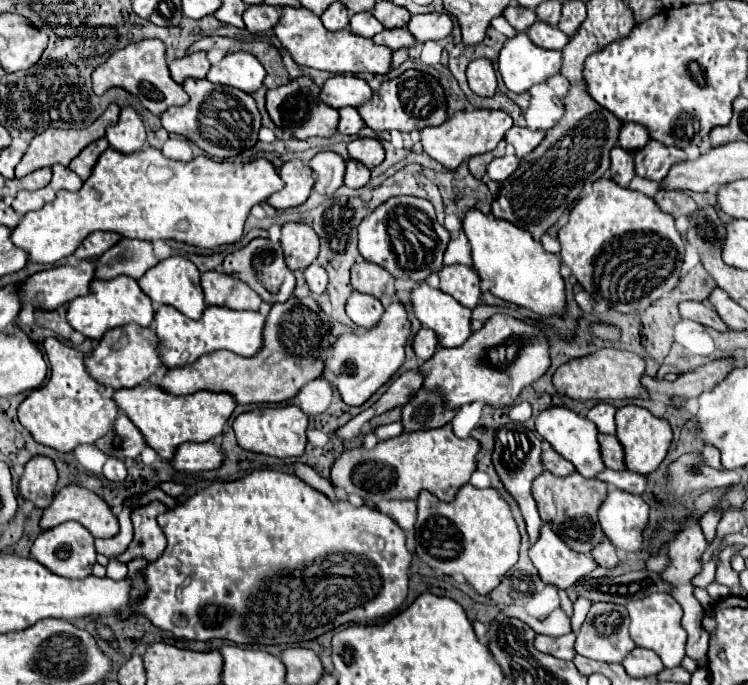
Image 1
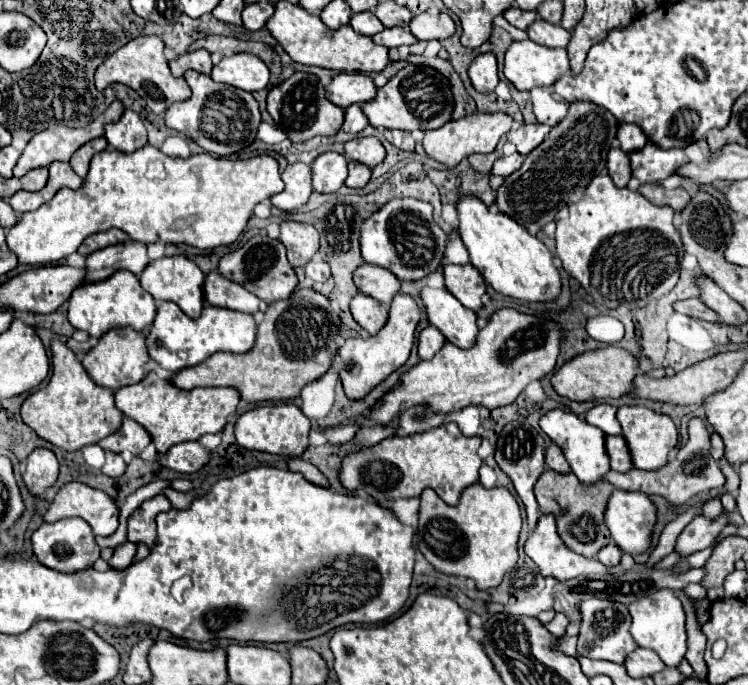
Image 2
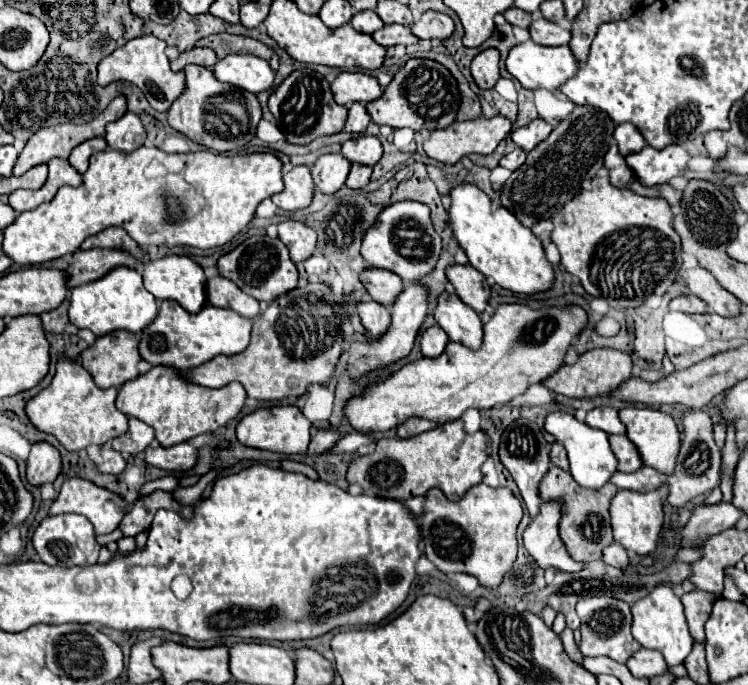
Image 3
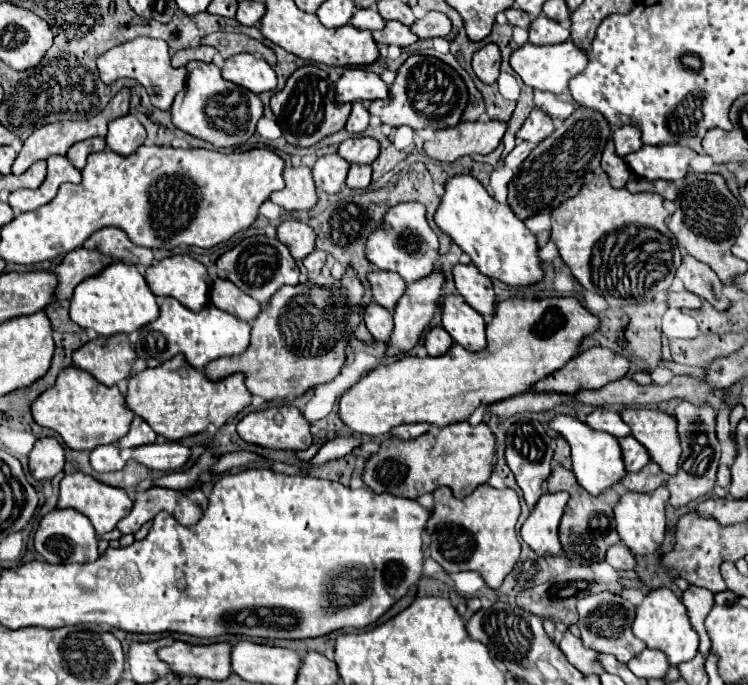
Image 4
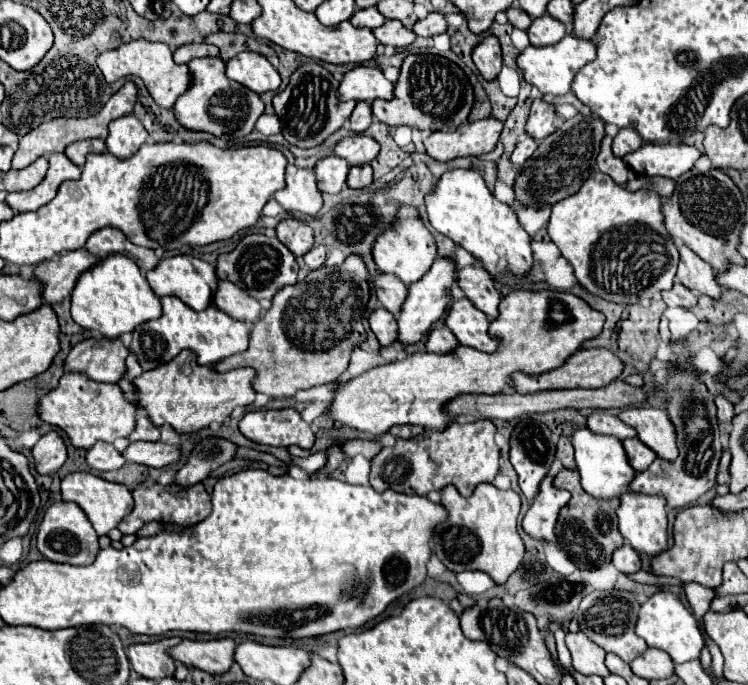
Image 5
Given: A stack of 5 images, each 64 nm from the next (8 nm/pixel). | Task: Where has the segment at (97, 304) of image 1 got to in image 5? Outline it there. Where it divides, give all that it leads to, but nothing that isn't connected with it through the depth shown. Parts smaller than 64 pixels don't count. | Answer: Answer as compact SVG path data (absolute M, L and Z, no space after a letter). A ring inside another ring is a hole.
M108 256L76 282L72 292L72 320L86 330L98 330L106 338L132 332L138 324L156 320L162 314L160 300L152 292L144 274L126 256Z

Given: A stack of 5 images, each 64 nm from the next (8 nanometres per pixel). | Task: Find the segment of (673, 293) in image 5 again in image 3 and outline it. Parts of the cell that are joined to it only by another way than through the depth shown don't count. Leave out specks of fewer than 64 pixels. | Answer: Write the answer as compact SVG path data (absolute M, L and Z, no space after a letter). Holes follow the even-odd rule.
M680 296L670 302L670 310L680 310L686 314L708 314L708 306L698 296Z

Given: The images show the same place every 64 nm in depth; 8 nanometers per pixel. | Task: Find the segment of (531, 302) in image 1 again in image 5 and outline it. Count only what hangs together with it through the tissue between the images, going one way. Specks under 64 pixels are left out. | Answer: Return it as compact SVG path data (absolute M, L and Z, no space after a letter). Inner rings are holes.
M448 170L440 178L436 190L428 194L426 210L430 224L444 236L452 238L458 246L478 258L486 272L498 274L498 260L506 262L506 272L512 276L524 276L532 270L534 258L530 248L530 234L520 226L514 210L508 204L498 202L482 176L472 170Z

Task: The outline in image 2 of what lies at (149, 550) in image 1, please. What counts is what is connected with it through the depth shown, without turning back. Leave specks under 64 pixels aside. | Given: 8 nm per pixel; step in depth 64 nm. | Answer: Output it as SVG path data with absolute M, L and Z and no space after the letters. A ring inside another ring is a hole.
M158 494L146 500L130 518L128 518L128 540L134 544L146 544L148 548L156 546L156 514L168 512L170 502Z

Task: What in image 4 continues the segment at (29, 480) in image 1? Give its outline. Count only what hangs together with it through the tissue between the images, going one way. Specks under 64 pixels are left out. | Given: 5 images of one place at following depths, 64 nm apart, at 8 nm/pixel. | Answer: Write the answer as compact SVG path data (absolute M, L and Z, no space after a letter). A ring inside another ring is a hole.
M52 436L40 438L28 458L28 468L36 480L52 480L64 466L64 448Z

